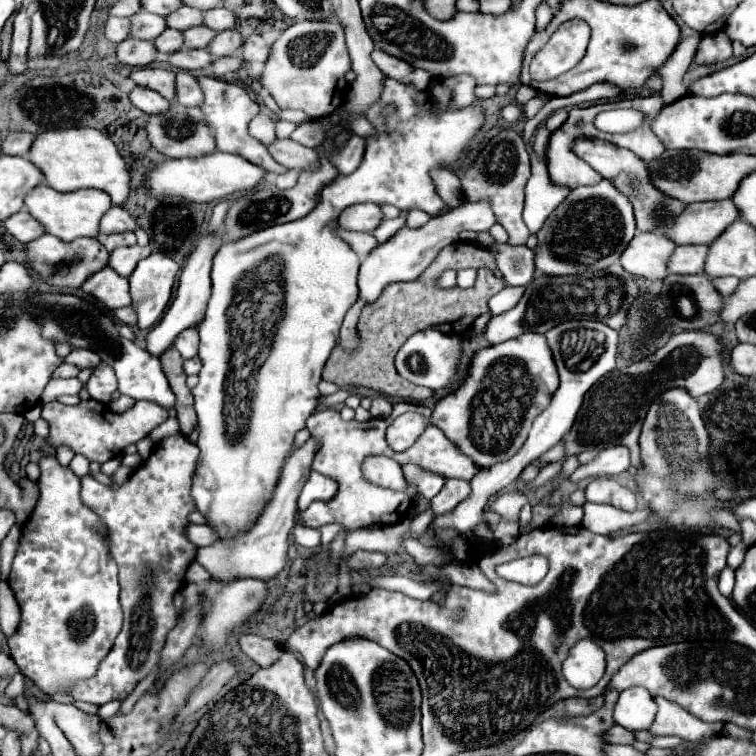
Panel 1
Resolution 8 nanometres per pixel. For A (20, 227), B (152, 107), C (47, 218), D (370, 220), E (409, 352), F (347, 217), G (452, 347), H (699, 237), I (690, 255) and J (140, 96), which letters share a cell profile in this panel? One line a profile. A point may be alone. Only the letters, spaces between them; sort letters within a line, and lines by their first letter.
A
B J
C
D F
E G
H
I

